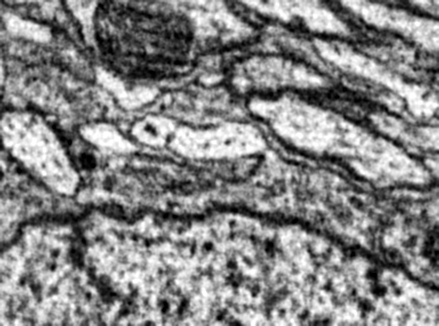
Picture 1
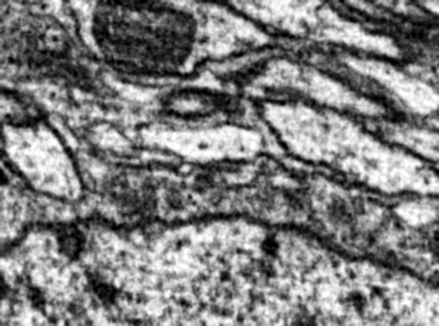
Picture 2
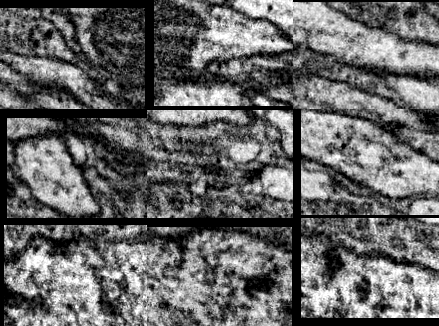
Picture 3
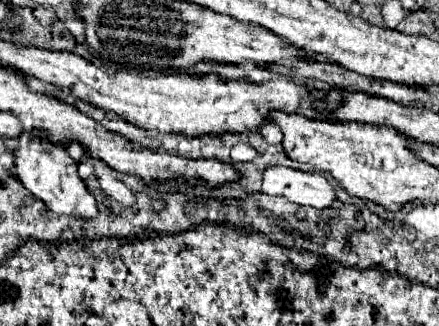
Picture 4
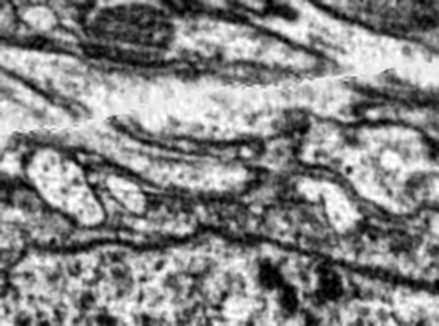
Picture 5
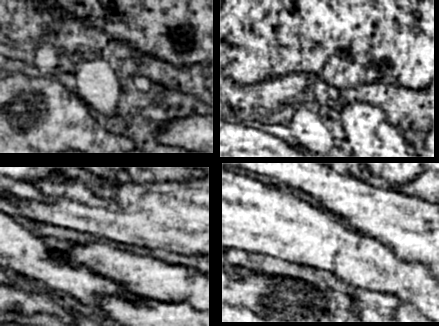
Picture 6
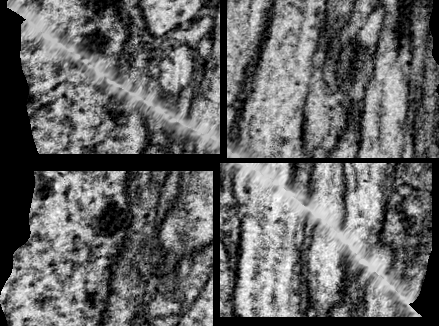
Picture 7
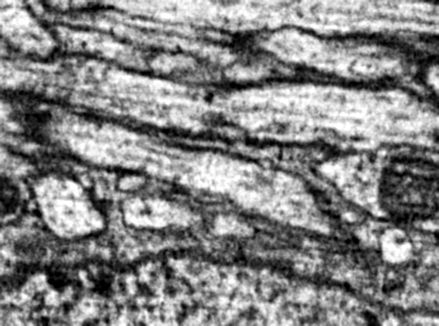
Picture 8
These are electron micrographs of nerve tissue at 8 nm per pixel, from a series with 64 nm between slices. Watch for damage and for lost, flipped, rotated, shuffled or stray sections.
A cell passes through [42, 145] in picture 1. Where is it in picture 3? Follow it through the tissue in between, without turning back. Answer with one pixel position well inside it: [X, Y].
[44, 163]

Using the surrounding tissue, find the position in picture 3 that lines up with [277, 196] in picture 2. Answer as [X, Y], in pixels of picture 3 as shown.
[277, 197]

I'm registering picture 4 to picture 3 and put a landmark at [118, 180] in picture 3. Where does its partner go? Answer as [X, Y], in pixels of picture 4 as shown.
[111, 172]

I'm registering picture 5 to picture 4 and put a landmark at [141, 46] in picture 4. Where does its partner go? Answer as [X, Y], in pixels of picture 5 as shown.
[135, 47]

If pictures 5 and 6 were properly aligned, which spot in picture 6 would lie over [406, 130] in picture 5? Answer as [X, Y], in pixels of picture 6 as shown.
[26, 179]

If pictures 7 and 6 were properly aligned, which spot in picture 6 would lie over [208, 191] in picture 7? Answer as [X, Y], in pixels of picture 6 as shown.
[196, 140]

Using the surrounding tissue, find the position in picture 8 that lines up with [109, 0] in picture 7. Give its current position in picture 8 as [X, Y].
[62, 268]

